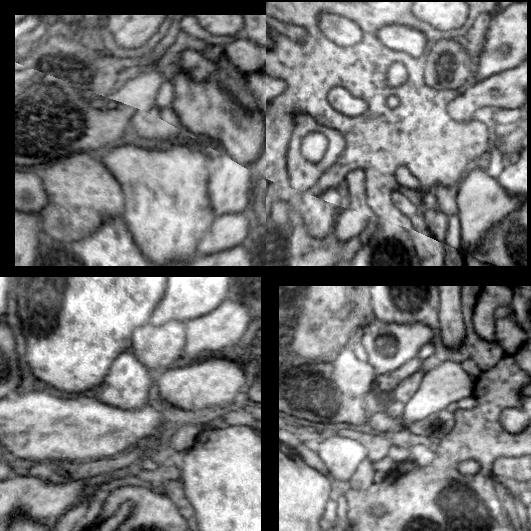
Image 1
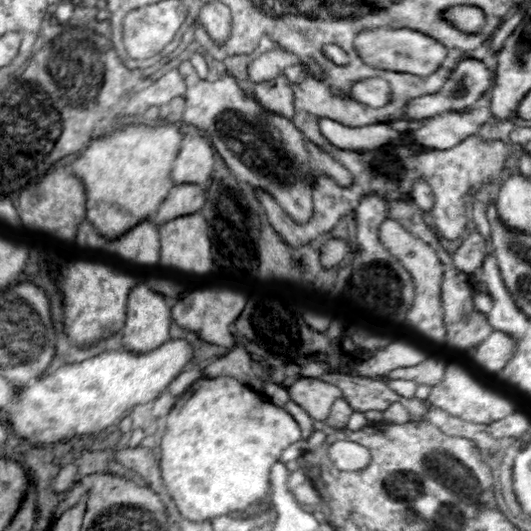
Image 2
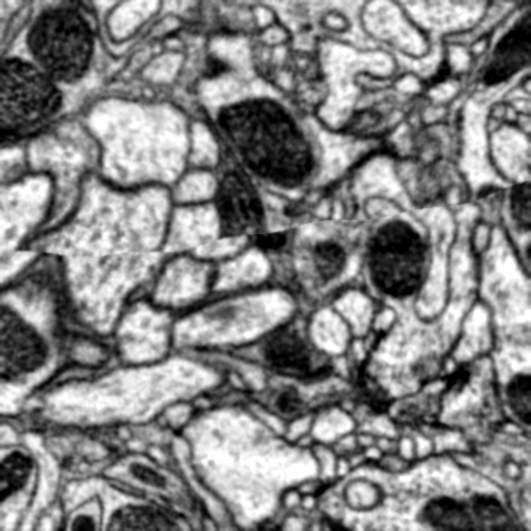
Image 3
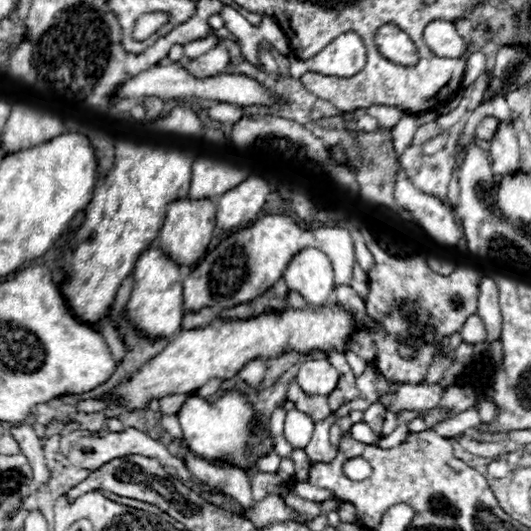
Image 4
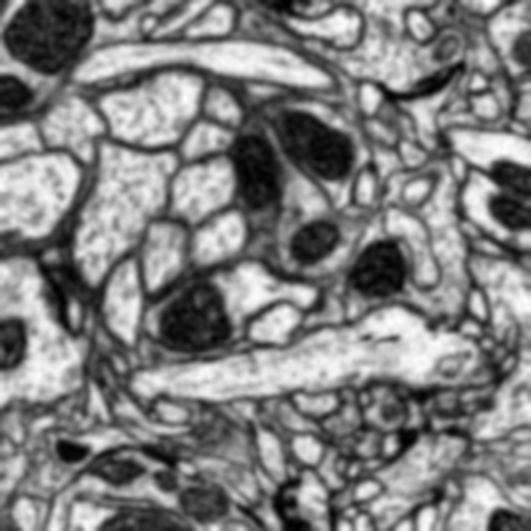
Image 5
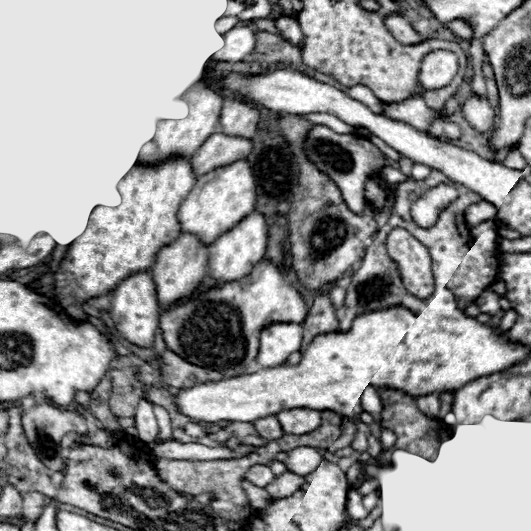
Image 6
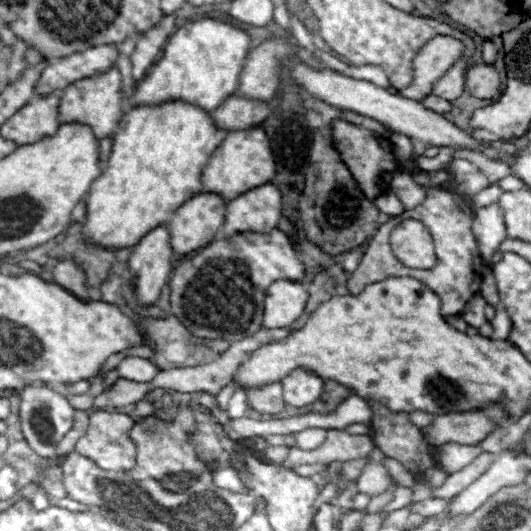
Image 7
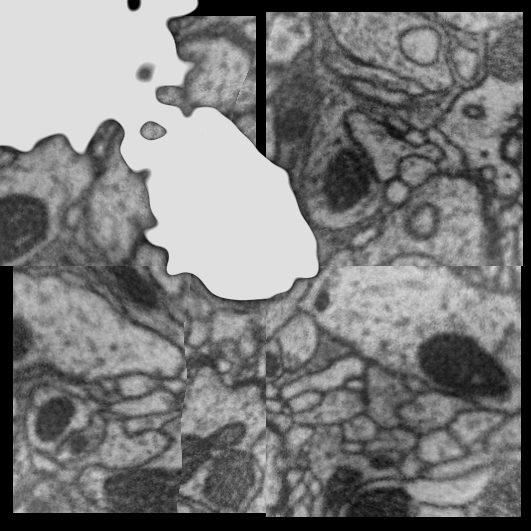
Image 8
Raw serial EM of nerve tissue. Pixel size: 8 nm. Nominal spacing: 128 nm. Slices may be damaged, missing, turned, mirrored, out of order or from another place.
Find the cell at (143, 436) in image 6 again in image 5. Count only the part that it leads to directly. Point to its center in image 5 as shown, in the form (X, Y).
(172, 413)

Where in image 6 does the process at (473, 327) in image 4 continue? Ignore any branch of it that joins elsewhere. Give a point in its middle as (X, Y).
(489, 300)

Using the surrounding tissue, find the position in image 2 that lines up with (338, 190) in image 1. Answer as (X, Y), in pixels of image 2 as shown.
(343, 237)

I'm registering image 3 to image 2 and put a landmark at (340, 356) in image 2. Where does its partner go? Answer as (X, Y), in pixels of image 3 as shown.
(358, 387)

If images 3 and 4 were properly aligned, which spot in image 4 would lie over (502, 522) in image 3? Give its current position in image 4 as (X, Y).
(486, 512)

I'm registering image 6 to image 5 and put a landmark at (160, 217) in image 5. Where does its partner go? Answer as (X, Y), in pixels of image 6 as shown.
(163, 254)

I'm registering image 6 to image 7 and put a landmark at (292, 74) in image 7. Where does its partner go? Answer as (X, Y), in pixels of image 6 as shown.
(283, 94)

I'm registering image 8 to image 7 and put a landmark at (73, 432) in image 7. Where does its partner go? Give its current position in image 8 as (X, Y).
(85, 440)

